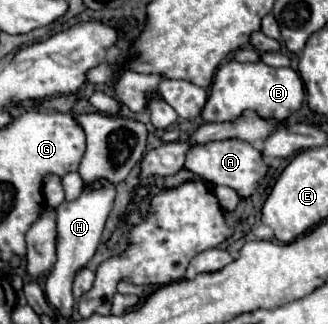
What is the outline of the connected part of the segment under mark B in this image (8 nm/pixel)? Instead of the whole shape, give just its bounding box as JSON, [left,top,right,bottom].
[202,60,304,122]

